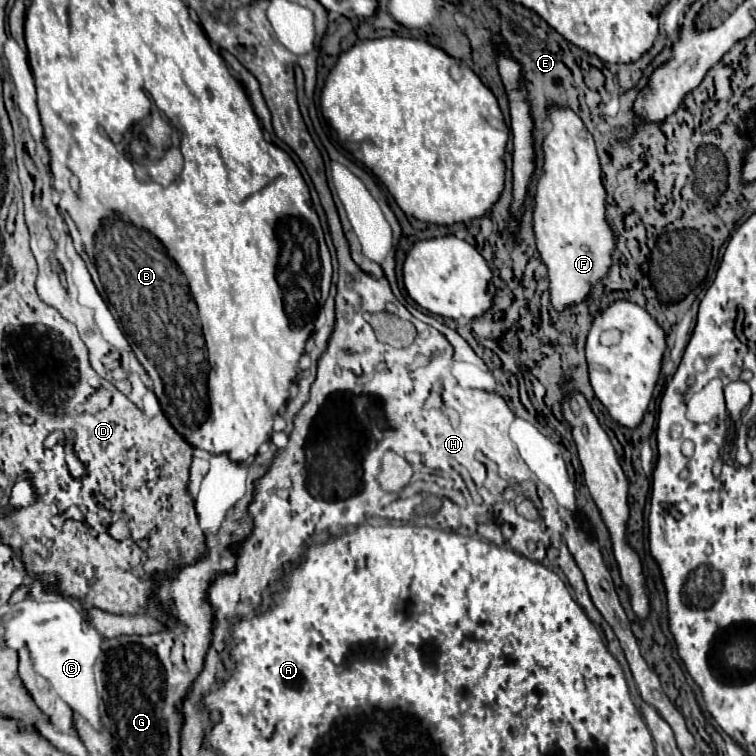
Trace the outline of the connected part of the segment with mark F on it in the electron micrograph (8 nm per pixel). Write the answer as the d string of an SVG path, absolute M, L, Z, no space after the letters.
M549 107L547 113L553 127L543 141L545 165L537 183L533 229L537 251L549 271L551 305L555 311L565 311L583 303L591 287L607 277L613 263L615 239L605 219L607 191L601 181L599 155L591 133L571 109Z

